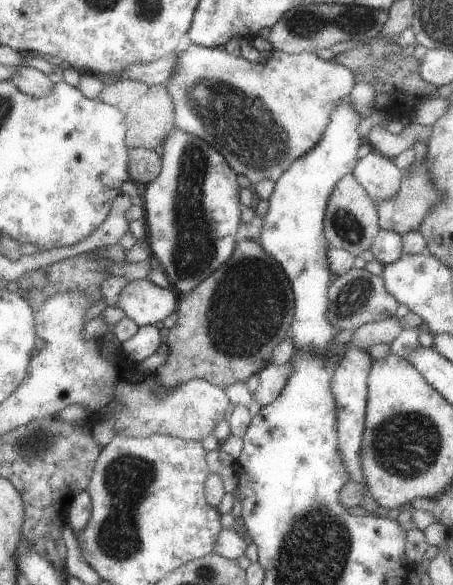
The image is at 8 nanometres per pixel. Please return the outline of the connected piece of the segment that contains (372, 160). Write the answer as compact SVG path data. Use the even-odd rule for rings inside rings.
M373 150L357 160L351 174L374 205L393 198L402 179L393 160Z

